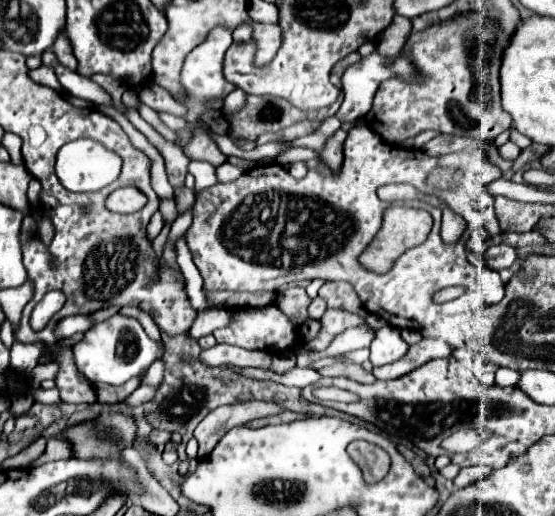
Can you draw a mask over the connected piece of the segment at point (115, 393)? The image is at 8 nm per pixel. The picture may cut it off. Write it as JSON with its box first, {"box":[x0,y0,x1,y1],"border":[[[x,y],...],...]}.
{"box":[97,372,145,404],"border":[[[143,372],[143,374],[139,374],[139,376],[135,376],[133,380],[129,380],[129,382],[127,382],[127,384],[123,384],[123,386],[99,384],[99,386],[97,386],[99,402],[109,402],[109,404],[113,404],[113,402],[117,402],[117,400],[125,400],[133,390],[137,390],[137,388],[141,386],[143,376],[145,376],[145,372]]]}

